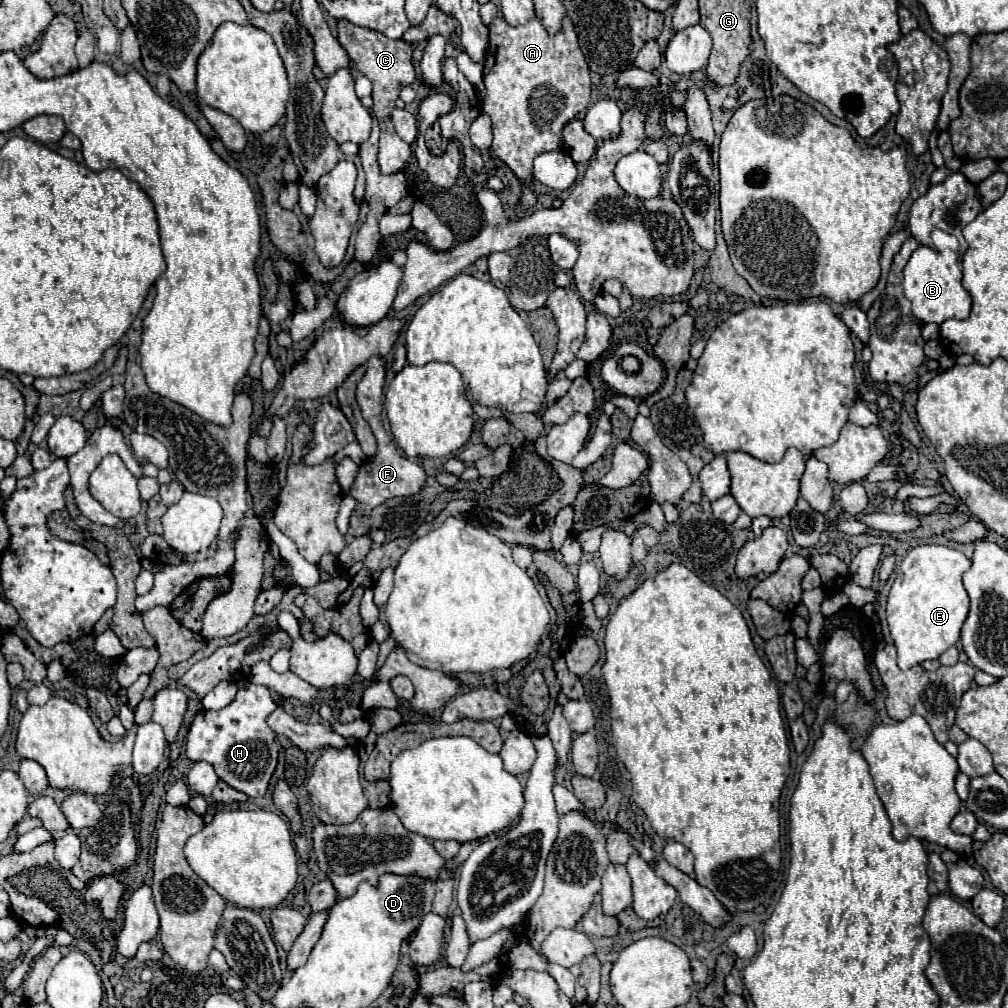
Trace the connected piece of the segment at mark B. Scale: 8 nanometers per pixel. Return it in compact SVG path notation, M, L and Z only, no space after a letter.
M933 230L933 244L935 246L919 246L909 262L903 268L903 294L913 304L913 314L929 324L941 324L947 318L967 318L971 312L971 296L963 288L961 278L961 258L959 258L959 244L953 234L945 234L943 230Z

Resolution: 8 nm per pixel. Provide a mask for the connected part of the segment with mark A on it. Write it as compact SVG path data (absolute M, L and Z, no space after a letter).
M565 16L561 30L549 34L539 18L517 28L507 26L503 18L495 18L489 26L483 78L487 88L483 112L489 112L493 120L491 152L521 180L521 208L533 208L537 204L537 194L533 190L533 160L543 152L561 150L563 126L589 106L589 66L579 50L571 20Z

